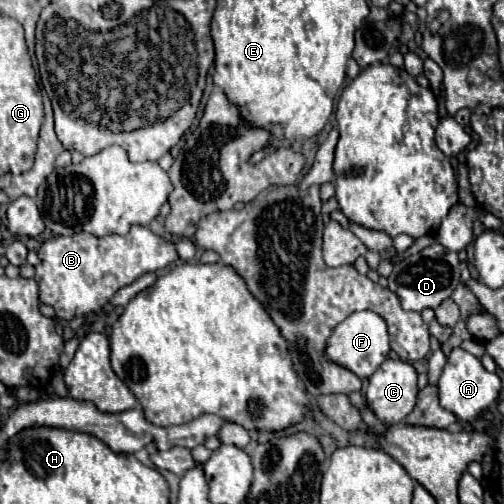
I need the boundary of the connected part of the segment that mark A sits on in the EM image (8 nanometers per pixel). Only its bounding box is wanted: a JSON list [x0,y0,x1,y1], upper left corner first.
[439,348,501,420]

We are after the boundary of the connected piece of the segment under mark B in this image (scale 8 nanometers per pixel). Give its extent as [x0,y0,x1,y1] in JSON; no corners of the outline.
[35,226,179,318]

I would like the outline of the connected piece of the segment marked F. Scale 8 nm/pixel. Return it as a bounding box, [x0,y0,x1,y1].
[323,310,389,378]

